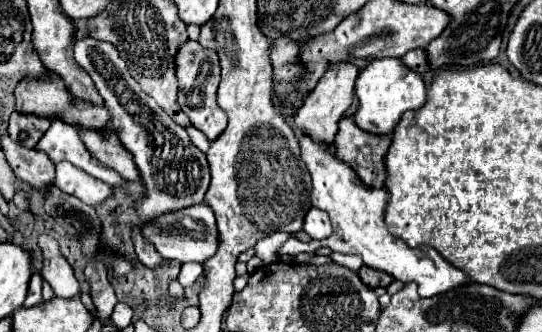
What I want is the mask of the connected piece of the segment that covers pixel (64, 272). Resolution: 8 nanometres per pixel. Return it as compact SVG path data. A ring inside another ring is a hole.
M40 236L38 246L44 250L44 268L42 278L52 286L54 294L60 298L72 298L80 294L80 284L74 276L72 266L62 258L58 242L52 236Z

